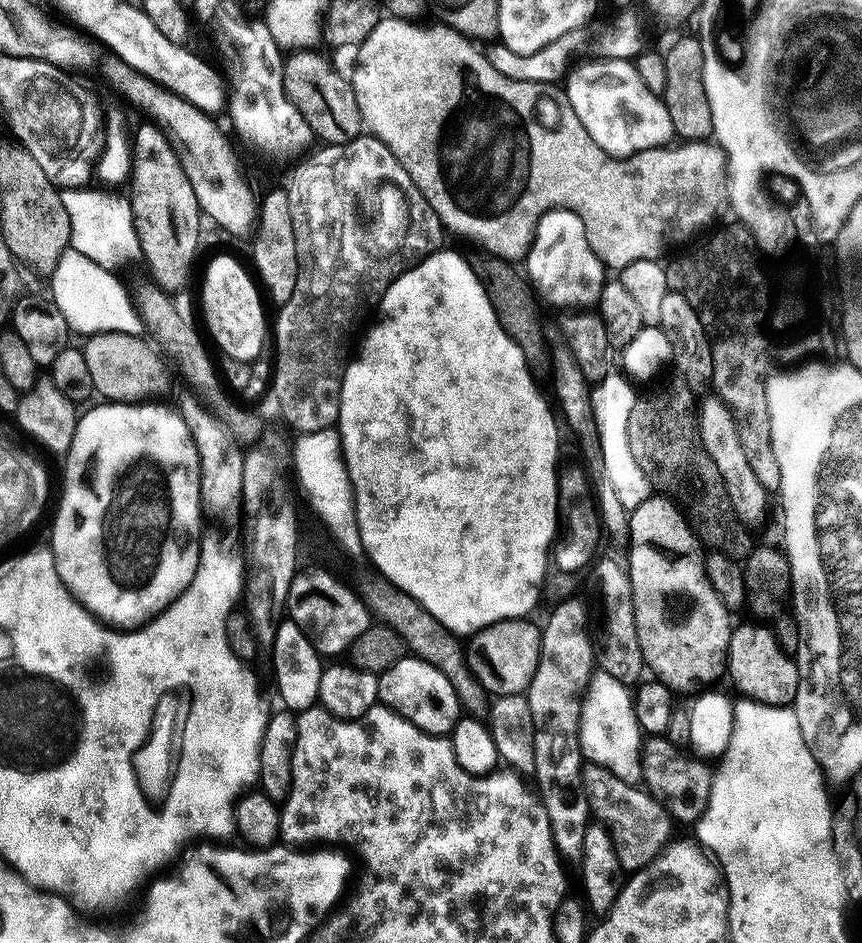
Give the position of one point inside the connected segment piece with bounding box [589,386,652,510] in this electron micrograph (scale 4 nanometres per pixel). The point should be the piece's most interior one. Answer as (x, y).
(609, 408)

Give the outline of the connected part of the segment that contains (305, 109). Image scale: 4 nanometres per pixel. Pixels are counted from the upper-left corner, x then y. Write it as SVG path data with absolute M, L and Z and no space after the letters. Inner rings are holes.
M298 50L291 53L291 56L284 64L283 72L280 72L284 96L291 101L302 114L313 133L321 136L324 144L345 143L344 124L336 120L344 112L344 96L340 93L340 84L332 73L332 68L319 56L316 50Z

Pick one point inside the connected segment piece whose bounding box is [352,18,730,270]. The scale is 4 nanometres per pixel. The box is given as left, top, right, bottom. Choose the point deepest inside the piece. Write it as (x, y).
(491, 162)

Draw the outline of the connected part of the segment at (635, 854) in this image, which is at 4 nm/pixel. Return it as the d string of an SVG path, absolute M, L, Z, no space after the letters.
M591 762L584 765L584 792L588 796L588 811L610 834L614 842L614 850L618 854L618 862L625 873L639 872L640 869L648 867L673 839L672 827L674 821L668 811L653 798L652 793L643 787L627 784L614 774L610 774L607 768L600 768Z

